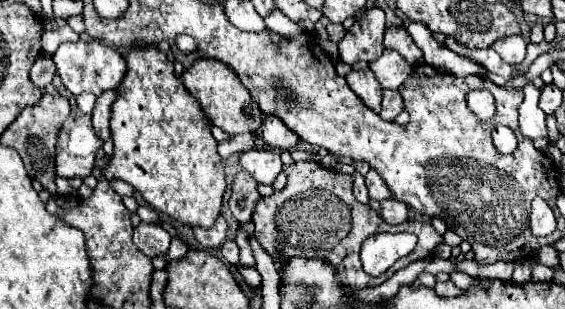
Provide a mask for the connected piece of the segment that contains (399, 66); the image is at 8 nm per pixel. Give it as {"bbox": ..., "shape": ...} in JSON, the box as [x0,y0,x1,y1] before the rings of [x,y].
{"bbox":[369,50,411,90],"shape":[[[385,50],[381,54],[381,58],[377,58],[369,64],[369,68],[375,74],[375,78],[379,80],[379,84],[389,90],[399,90],[399,86],[407,80],[407,76],[411,72],[411,64],[405,62],[405,58],[401,58],[401,54],[393,52],[393,50]]]}

